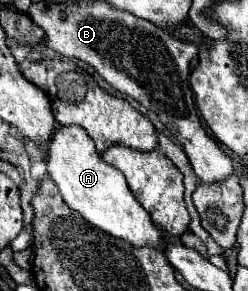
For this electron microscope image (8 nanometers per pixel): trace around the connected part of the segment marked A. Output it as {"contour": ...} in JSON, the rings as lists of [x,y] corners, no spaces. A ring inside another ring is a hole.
{"contour":[[[57,128],[47,148],[47,172],[57,184],[63,202],[79,212],[89,224],[133,246],[157,246],[165,240],[165,232],[153,224],[145,208],[135,200],[123,174],[103,162],[103,158],[95,150],[95,142],[85,134],[83,128]]]}

